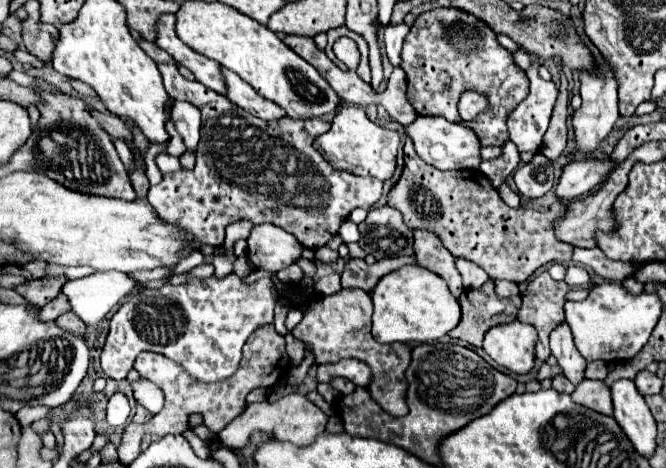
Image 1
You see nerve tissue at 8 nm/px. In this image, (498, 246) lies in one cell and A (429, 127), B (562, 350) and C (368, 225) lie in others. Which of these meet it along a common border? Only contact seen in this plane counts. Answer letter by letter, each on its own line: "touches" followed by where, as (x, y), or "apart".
A: touches (433, 165)
B: apart
C: touches (402, 215)

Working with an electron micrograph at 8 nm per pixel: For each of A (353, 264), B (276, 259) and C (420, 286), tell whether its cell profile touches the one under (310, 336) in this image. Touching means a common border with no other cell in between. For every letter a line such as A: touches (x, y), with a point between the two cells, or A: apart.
A: touches (359, 289)
B: apart
C: touches (374, 337)

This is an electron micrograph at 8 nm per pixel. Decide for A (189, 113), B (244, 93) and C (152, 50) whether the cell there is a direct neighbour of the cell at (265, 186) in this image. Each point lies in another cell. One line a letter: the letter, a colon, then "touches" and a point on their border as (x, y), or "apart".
A: touches (200, 119)
B: touches (250, 113)
C: touches (165, 62)

